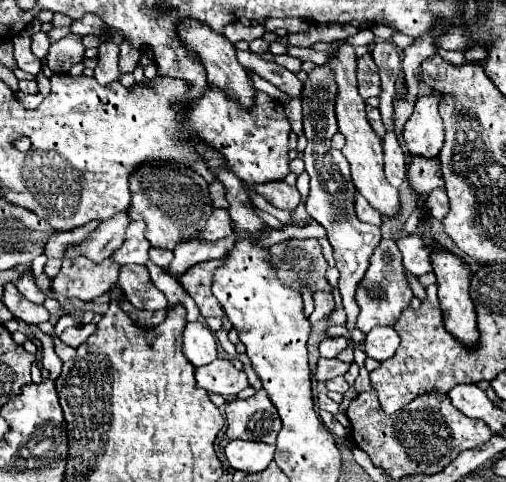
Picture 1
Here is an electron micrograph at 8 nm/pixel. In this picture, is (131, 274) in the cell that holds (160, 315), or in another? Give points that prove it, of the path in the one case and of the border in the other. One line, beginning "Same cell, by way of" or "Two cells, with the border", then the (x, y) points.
Two cells, with the border (122, 297), (126, 298), (127, 302), (130, 302), (132, 305), (134, 305), (134, 307), (138, 307), (138, 309), (158, 310), (168, 308)

